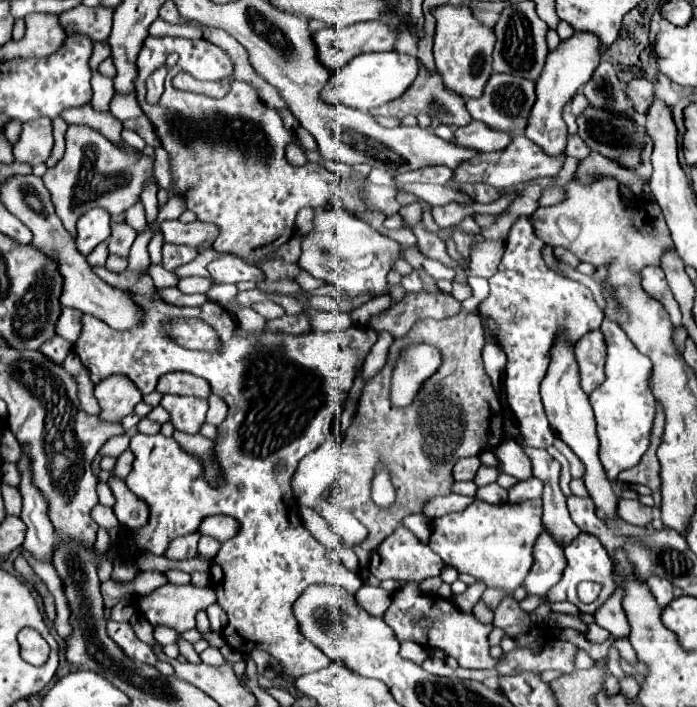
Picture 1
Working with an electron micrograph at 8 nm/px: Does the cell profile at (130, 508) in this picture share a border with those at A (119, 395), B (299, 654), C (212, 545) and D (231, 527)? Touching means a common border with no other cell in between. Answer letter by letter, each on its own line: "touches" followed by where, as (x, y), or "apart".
A: apart
B: touches (139, 499)
C: apart
D: apart

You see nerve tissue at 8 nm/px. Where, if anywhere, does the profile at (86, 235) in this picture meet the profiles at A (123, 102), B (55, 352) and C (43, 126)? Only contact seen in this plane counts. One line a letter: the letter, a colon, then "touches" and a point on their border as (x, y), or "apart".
A: apart
B: apart
C: apart

